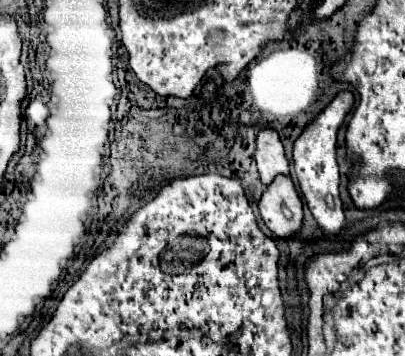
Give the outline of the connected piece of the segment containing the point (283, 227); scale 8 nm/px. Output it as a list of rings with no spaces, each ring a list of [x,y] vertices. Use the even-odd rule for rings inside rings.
[[[276,179],[272,187],[266,187],[260,203],[260,217],[266,227],[280,239],[294,239],[302,229],[302,201],[294,189],[292,179]]]

